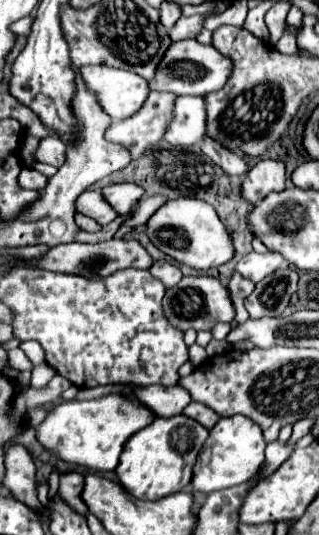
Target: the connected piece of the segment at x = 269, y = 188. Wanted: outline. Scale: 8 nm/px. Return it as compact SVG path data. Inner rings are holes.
M261 160L249 172L241 184L241 196L255 204L271 192L279 192L287 186L285 164L279 160Z

